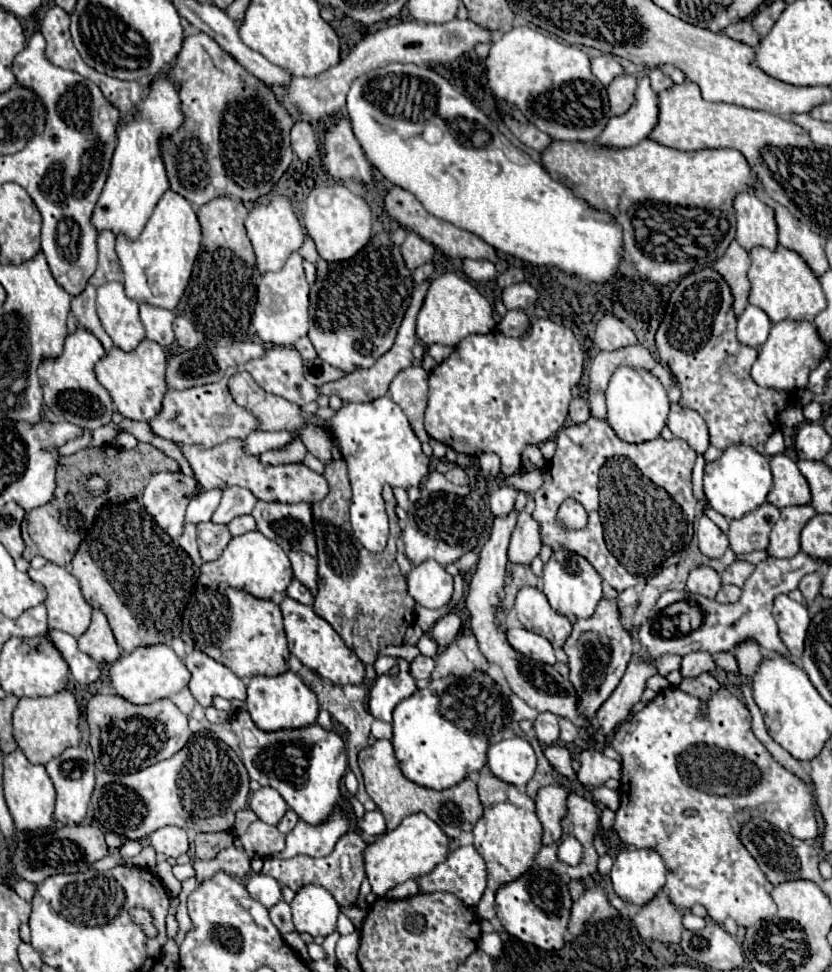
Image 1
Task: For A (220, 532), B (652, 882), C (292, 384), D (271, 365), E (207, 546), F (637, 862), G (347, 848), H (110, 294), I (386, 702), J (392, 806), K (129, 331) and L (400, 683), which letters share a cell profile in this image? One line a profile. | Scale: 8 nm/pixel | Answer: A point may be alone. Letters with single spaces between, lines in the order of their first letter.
A E
B F
C D
G
H K
I L
J

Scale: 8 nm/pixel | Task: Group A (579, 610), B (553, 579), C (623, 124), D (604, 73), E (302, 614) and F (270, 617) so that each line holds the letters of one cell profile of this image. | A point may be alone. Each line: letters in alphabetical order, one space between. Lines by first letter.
A B
C
D
E
F

